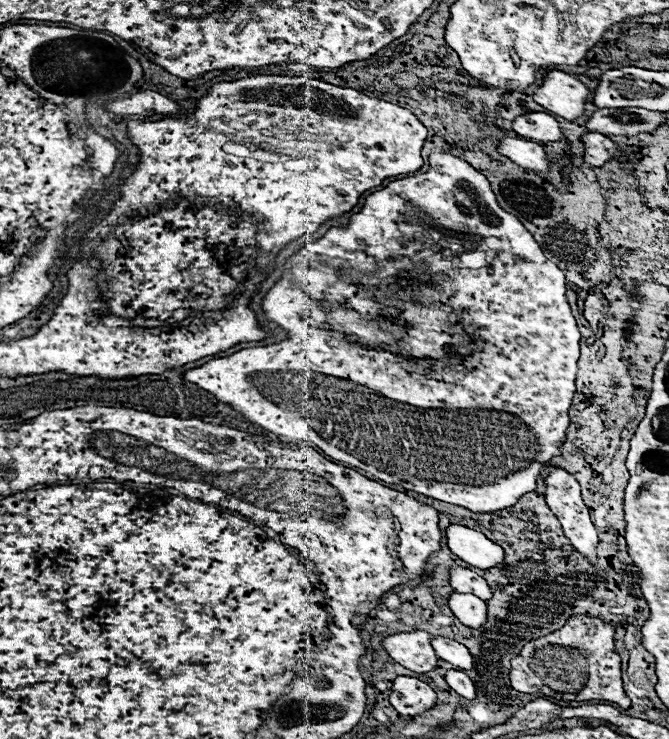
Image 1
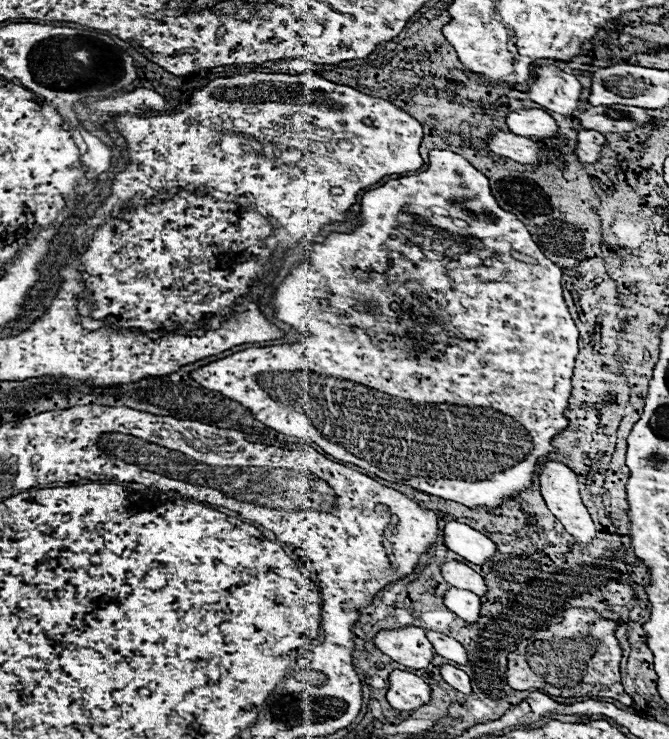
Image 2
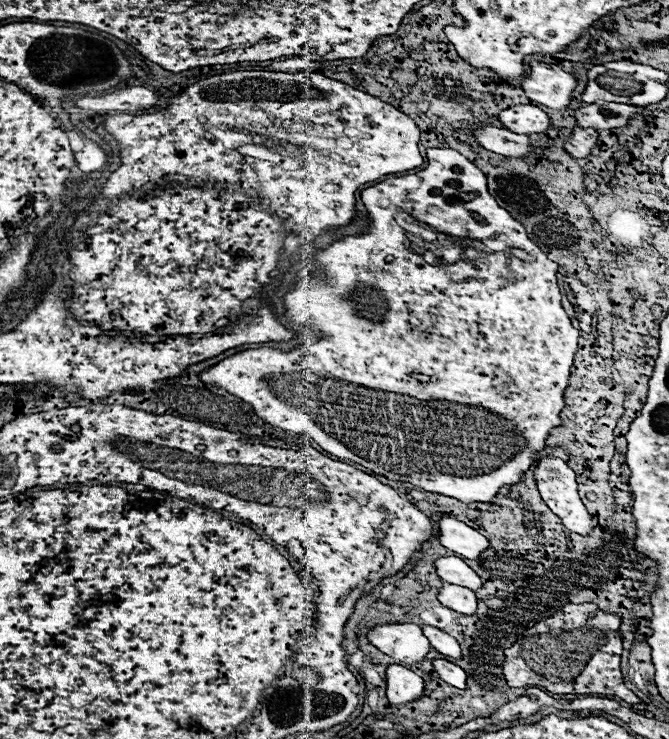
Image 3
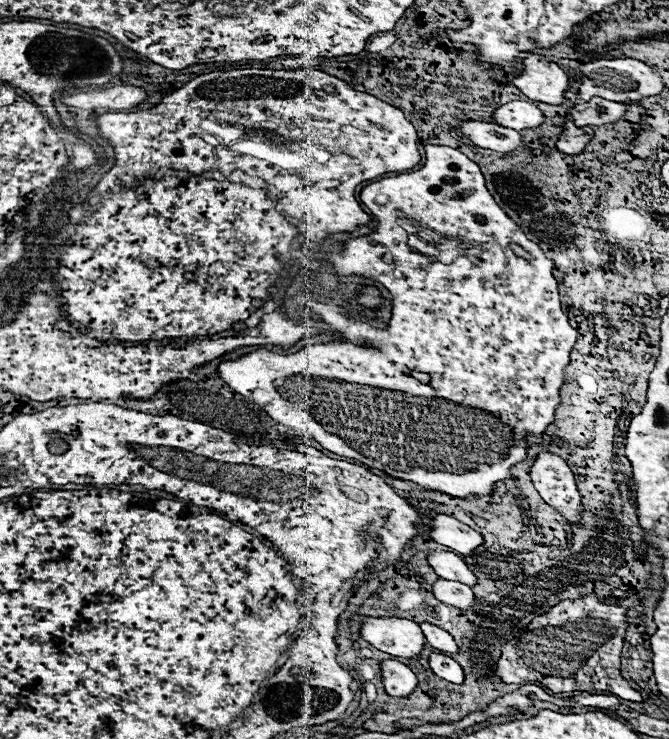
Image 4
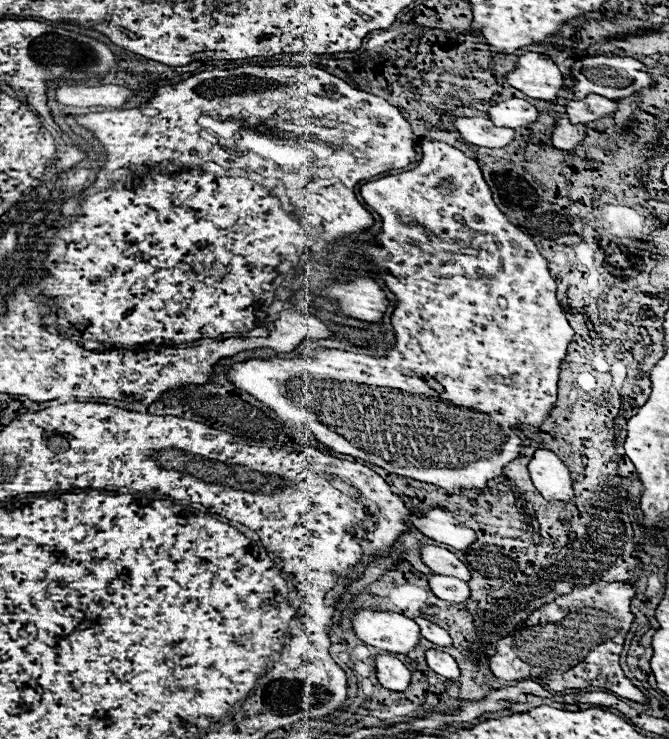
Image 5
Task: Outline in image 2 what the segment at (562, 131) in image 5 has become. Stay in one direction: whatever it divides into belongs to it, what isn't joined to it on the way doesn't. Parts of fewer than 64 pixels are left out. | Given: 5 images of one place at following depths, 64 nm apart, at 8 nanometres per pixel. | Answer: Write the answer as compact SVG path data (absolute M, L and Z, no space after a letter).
M578 130L578 144L574 148L574 154L580 162L596 162L604 142L604 136L596 130Z

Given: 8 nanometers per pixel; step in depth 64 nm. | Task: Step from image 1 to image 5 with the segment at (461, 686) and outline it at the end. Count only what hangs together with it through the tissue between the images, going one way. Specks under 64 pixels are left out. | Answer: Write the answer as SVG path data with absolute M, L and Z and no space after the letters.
M428 648L428 650L426 650L426 662L428 662L428 666L430 666L434 672L446 676L448 680L456 680L456 678L460 676L460 670L458 670L456 660L454 660L450 654L442 652L442 650Z

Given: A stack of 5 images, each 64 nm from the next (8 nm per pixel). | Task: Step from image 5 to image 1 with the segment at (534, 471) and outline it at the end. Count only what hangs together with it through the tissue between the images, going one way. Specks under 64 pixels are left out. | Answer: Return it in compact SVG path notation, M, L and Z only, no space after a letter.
M550 466L550 472L548 476L544 478L544 484L546 484L546 504L550 506L550 510L556 514L556 518L560 520L562 528L564 528L564 534L570 538L572 546L584 554L590 562L596 562L596 544L598 544L598 536L596 536L596 528L590 520L590 514L588 514L588 508L584 506L582 502L582 496L580 496L580 486L576 482L576 478L566 472L564 468L558 468L558 466Z

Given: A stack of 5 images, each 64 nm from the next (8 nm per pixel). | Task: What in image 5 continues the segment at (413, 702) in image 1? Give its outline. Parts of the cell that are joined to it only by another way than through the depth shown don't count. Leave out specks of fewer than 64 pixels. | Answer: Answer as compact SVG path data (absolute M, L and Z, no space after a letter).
M378 654L374 658L378 682L394 692L404 692L410 684L410 670L392 654Z

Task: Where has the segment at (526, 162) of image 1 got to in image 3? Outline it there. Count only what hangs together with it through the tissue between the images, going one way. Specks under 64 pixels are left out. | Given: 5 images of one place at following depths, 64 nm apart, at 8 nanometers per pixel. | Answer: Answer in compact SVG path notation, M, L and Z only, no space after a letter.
M484 126L478 130L470 130L476 138L476 142L496 154L508 156L508 158L522 158L528 156L530 144L526 134L510 132L508 128L496 128L496 126Z

